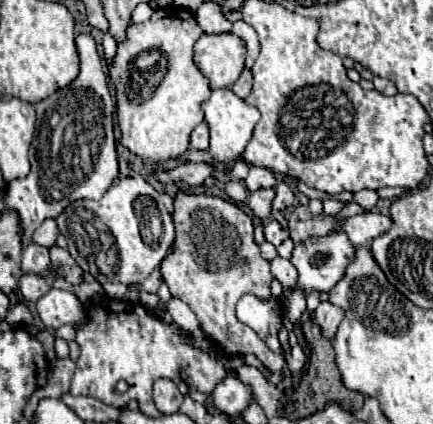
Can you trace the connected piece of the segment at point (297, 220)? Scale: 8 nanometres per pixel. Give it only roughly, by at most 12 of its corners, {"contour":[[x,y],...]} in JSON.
{"contour":[[347,203],[335,215],[313,215],[297,205],[287,227],[295,243],[315,235],[329,235],[343,219],[363,213],[357,203]]}

